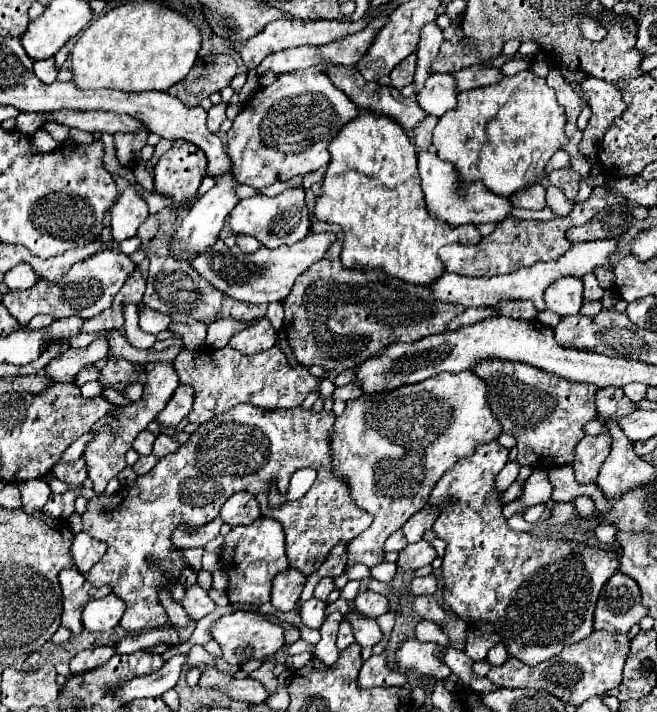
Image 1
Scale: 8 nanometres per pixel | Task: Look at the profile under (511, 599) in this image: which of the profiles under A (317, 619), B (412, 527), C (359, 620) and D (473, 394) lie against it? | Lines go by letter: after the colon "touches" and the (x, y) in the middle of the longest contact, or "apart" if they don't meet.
A: apart
B: touches (436, 516)
C: apart
D: touches (455, 465)

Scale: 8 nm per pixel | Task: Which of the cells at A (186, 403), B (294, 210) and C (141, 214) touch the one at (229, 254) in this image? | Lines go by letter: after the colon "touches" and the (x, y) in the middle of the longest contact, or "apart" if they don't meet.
A: apart
B: touches (285, 244)
C: apart

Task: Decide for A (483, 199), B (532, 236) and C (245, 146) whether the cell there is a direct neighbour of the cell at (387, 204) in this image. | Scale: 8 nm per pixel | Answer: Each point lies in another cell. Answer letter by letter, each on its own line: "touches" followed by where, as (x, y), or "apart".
A: touches (428, 206)
B: touches (453, 243)
C: touches (336, 136)

